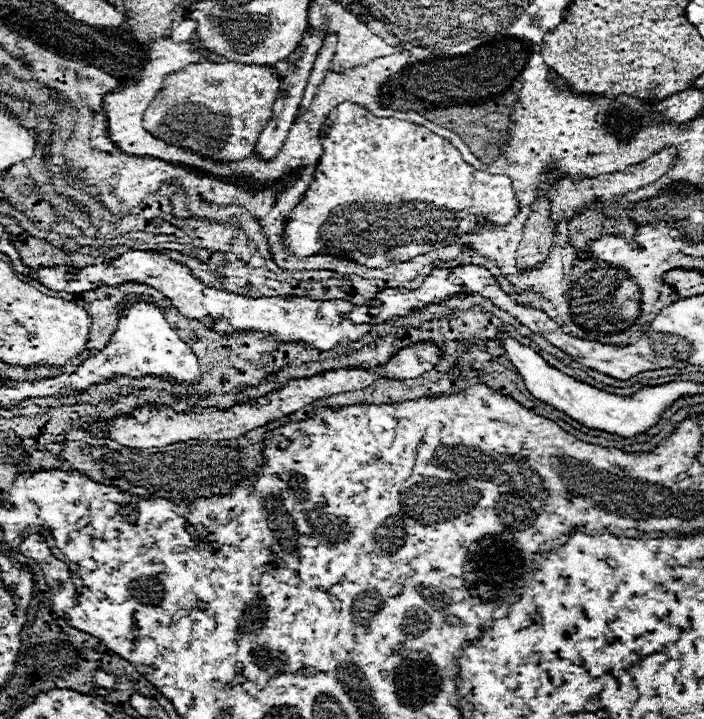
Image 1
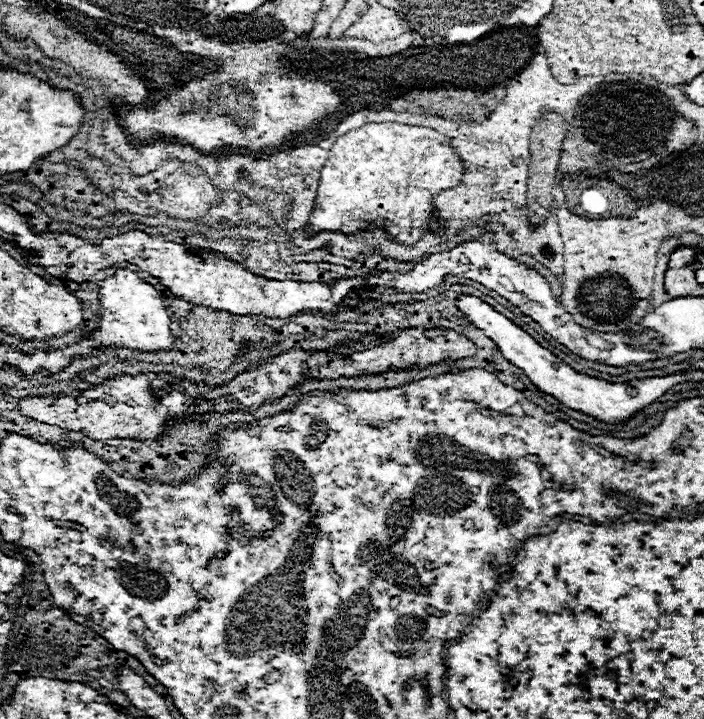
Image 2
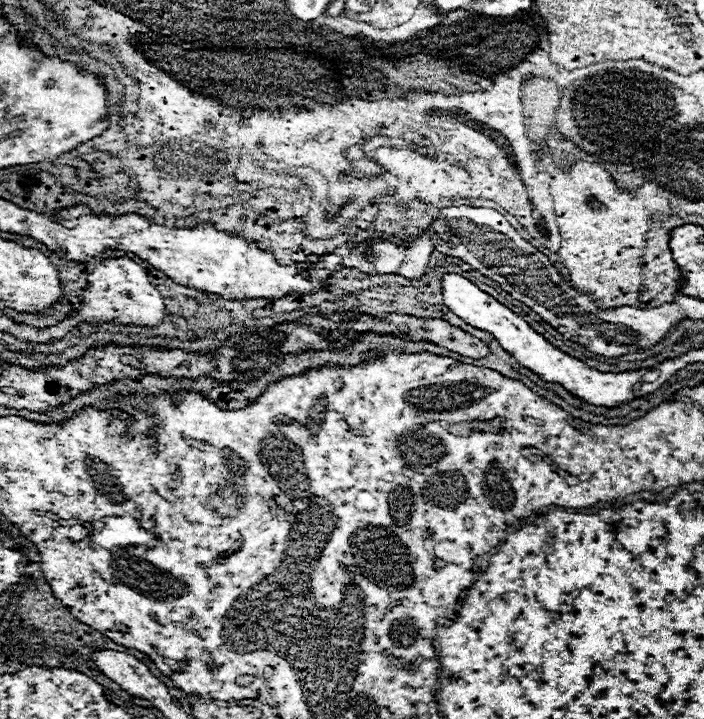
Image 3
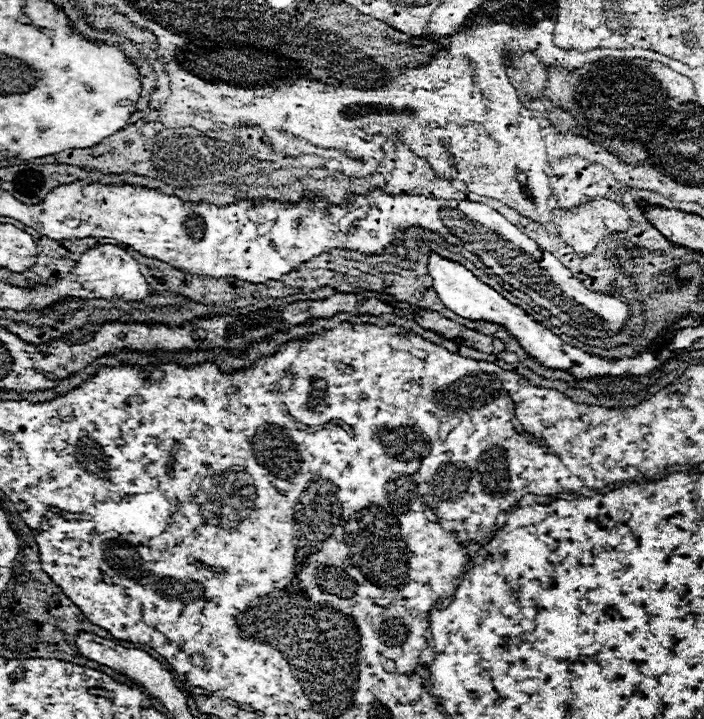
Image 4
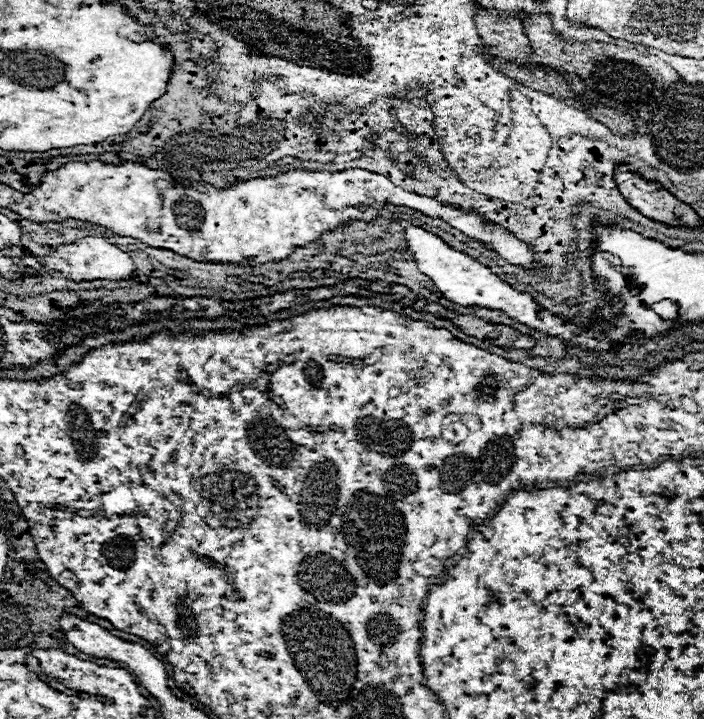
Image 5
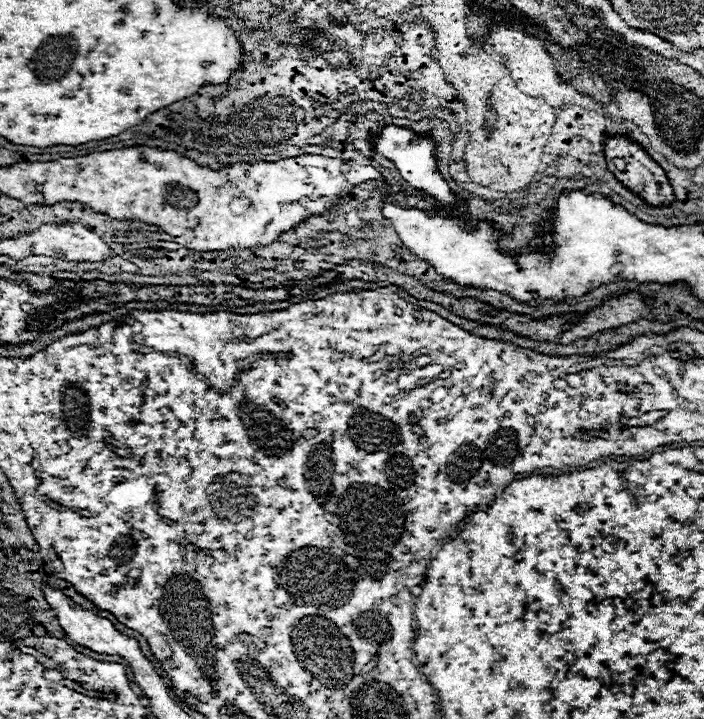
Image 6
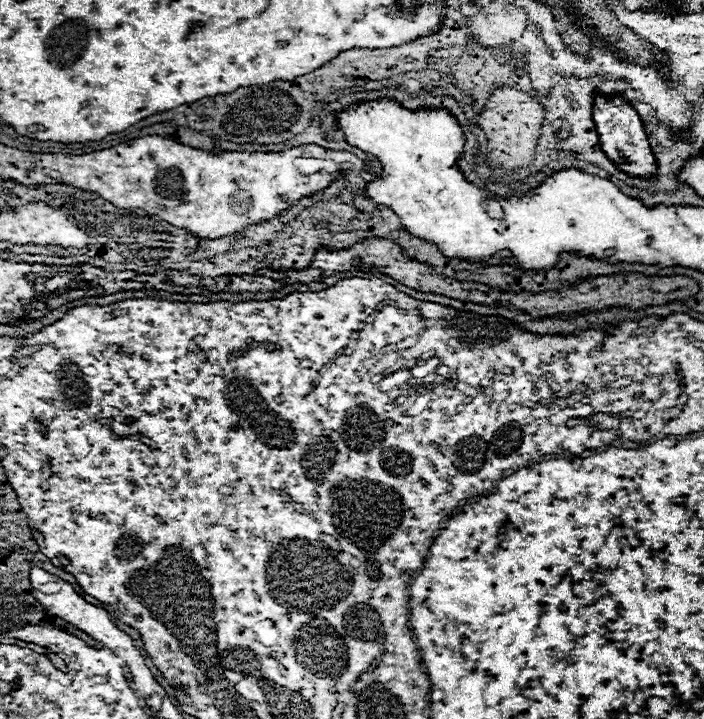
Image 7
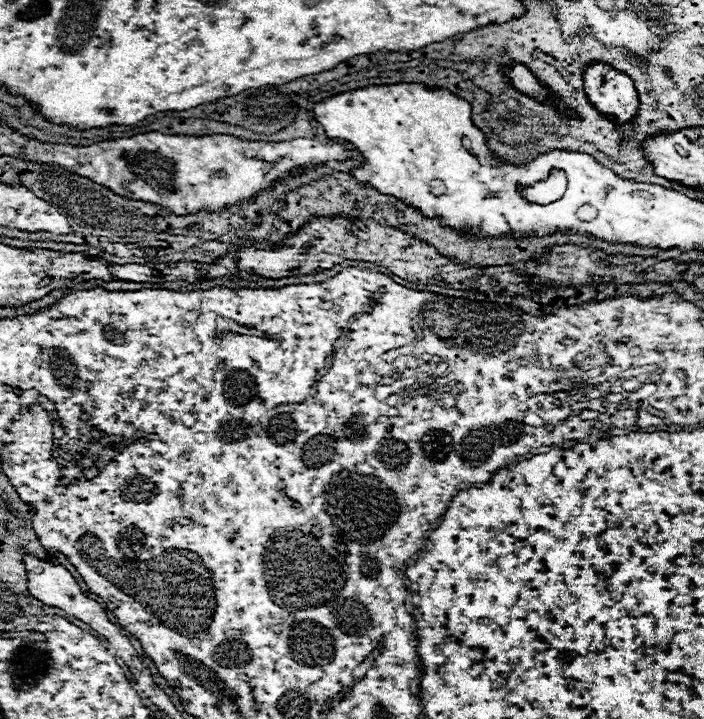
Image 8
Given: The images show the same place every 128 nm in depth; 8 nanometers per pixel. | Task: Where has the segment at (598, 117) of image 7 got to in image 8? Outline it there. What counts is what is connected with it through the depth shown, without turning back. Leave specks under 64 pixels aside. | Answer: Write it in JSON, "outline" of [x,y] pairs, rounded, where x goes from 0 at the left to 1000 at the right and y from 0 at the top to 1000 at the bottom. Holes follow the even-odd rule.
{"outline":[[[844,86],[830,100],[830,128],[852,156],[872,161],[878,172],[906,156],[906,131],[895,106],[858,86]]]}

